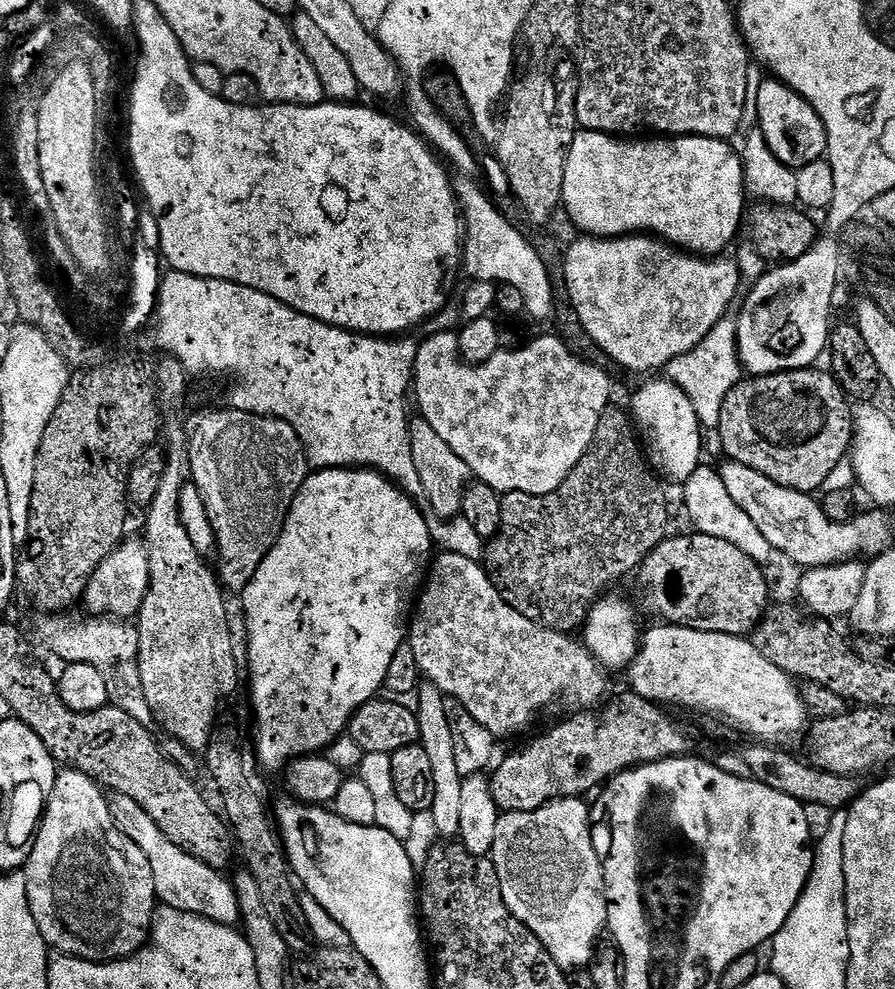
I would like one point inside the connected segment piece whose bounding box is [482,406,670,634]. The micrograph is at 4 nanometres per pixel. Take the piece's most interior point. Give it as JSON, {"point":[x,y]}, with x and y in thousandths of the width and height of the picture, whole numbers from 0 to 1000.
{"point":[621,560]}

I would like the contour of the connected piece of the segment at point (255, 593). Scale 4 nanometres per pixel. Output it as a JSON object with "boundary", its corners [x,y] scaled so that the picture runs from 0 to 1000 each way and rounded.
{"boundary":[[[359,473],[350,476],[337,487],[320,532],[311,548],[293,564],[293,572],[284,584],[273,594],[273,619],[270,625],[277,634],[277,669],[275,678],[282,683],[282,716],[286,719],[286,764],[291,772],[302,780],[312,782],[323,770],[345,762],[358,762],[377,747],[385,743],[393,723],[409,710],[421,707],[429,696],[431,677],[440,665],[440,657],[454,649],[454,640],[458,634],[458,624],[463,619],[463,604],[470,598],[476,586],[476,579],[485,565],[485,551],[478,522],[469,519],[464,505],[445,489],[439,489],[432,481],[409,473]]]}

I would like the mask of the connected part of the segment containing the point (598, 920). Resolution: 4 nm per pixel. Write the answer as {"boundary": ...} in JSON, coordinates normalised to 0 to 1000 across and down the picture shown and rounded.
{"boundary":[[[648,807],[616,809],[610,815],[606,815],[601,819],[562,822],[556,831],[556,840],[552,843],[552,855],[547,862],[550,874],[556,880],[556,892],[561,896],[561,908],[565,912],[565,916],[574,924],[574,928],[579,928],[579,932],[587,934],[602,948],[606,957],[610,957],[615,969],[619,969],[619,973],[631,981],[656,980],[657,976],[661,974],[661,967],[666,963],[667,953],[672,949],[679,932],[680,912],[679,906],[675,902],[675,872],[672,862],[666,862],[666,853],[661,850],[661,829],[657,826],[657,817],[653,812],[654,810]]]}

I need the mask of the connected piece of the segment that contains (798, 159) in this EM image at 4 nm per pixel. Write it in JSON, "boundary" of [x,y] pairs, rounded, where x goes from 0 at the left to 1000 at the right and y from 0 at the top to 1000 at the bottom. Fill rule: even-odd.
{"boundary":[[[857,79],[842,89],[842,113],[845,109],[845,121],[847,131],[856,140],[856,148],[865,152],[865,160],[878,168],[893,172],[907,164],[922,161],[925,153],[925,137],[918,119],[883,87],[866,79]]]}

